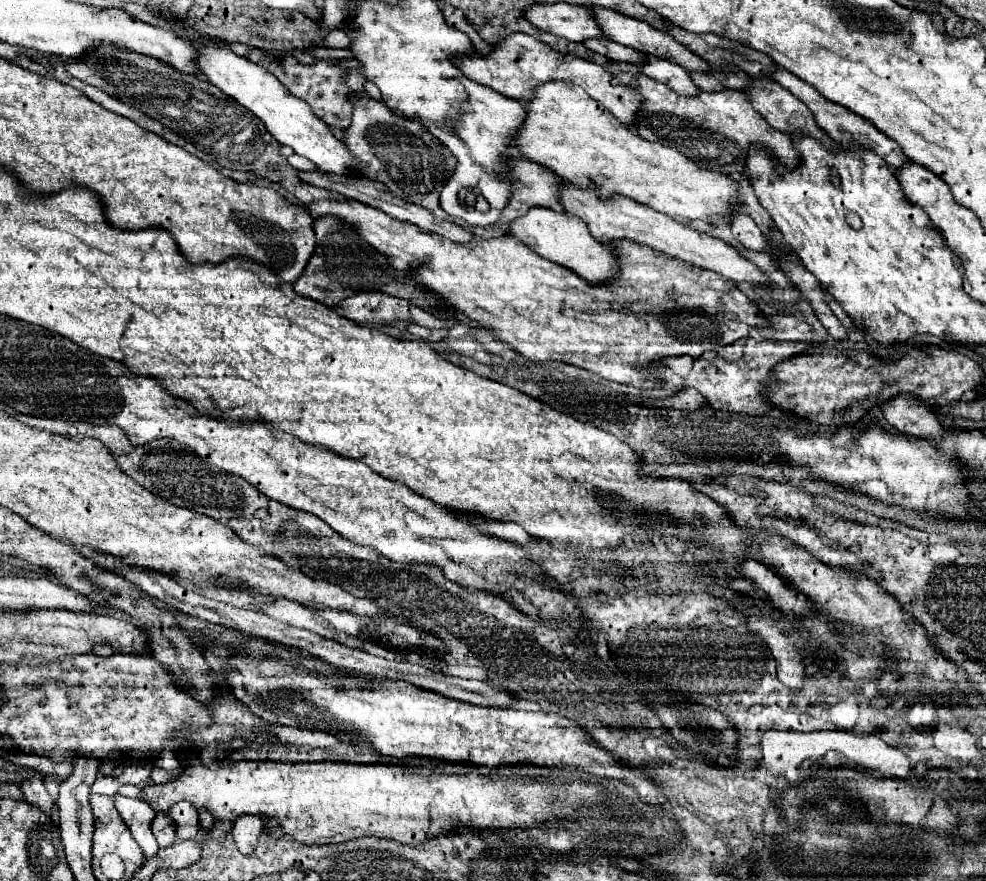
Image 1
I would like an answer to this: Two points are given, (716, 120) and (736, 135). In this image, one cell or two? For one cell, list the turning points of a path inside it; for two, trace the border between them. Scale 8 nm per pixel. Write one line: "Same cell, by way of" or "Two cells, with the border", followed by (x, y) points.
Same cell, by way of (724, 128)

